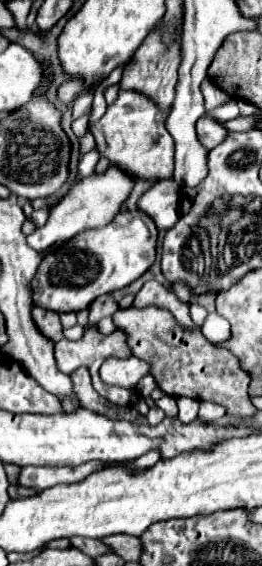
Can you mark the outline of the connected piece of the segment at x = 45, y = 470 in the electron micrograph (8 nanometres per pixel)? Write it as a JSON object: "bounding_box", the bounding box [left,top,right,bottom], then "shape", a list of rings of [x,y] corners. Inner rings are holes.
{"bounding_box":[17,461,103,491],"shape":[[[89,461],[83,465],[77,465],[75,469],[67,467],[23,467],[17,477],[17,485],[21,487],[33,487],[37,491],[49,489],[59,483],[77,483],[83,481],[87,475],[103,469],[103,463]]]}

